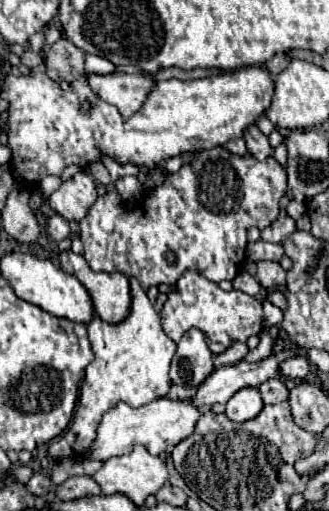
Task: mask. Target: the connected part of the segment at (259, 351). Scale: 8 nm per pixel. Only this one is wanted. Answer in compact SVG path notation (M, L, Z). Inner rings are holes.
M265 329L265 331L261 333L261 341L259 341L259 345L257 345L253 351L249 351L249 353L247 353L245 361L253 363L253 361L261 361L261 359L269 357L269 355L271 355L271 347L273 347L273 339L271 339L269 331Z

